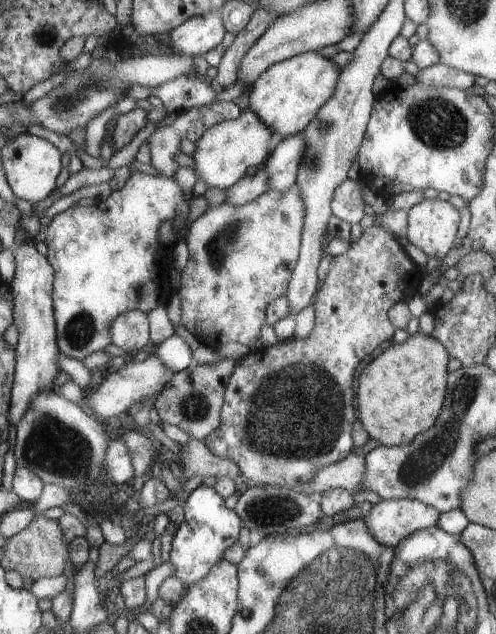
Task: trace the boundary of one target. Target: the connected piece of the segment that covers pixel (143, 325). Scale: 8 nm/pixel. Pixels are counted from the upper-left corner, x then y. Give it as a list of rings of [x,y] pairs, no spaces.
[[[138,310],[121,313],[109,329],[111,343],[125,353],[138,351],[149,342],[147,315]]]

